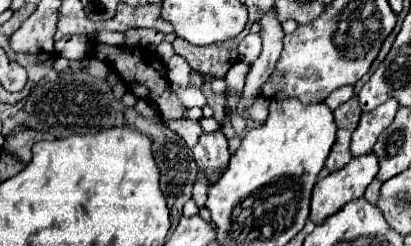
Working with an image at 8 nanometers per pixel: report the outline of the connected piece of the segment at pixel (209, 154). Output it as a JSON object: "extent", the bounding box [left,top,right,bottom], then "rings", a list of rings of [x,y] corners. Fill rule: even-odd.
{"extent":[193,129,229,181],"rings":[[[221,129],[213,133],[203,133],[199,137],[199,143],[193,147],[193,157],[201,169],[209,173],[209,181],[213,181],[215,173],[223,173],[229,163],[229,151],[227,151],[227,137]]]}

